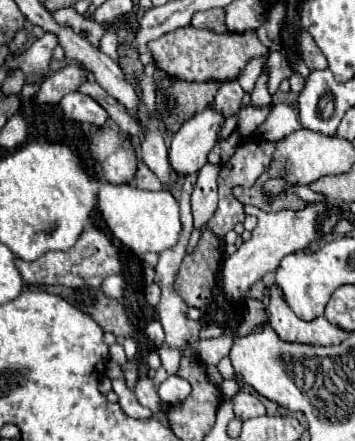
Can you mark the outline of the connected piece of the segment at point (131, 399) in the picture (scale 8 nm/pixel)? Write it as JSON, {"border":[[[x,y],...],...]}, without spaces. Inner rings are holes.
{"border":[[[115,379],[113,381],[113,391],[119,395],[119,405],[123,407],[123,411],[135,419],[149,419],[153,413],[139,405],[139,401],[135,399],[135,393],[127,387],[127,383],[123,379]]]}

